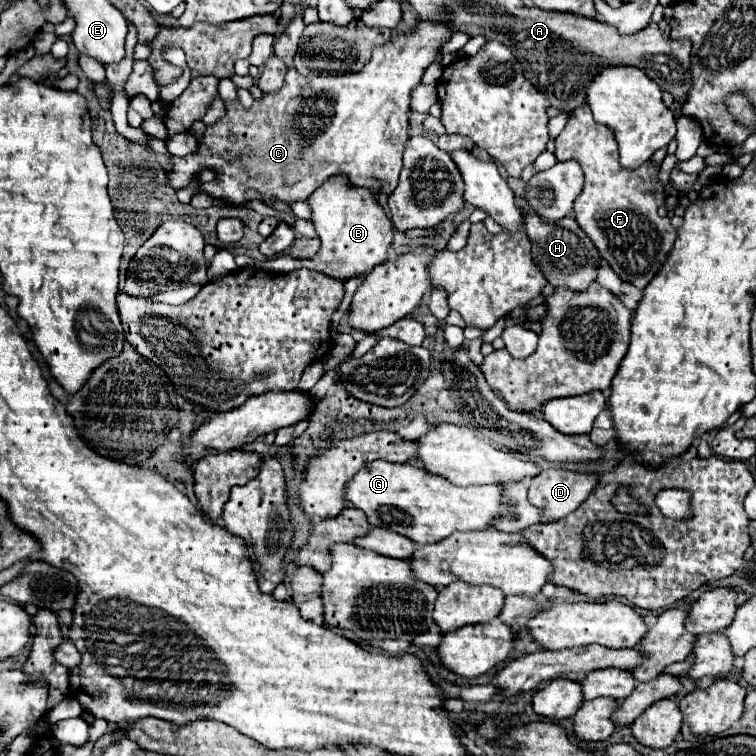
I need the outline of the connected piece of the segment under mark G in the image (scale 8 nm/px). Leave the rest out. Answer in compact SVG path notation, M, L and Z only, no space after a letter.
M378 459L366 463L346 483L344 497L350 505L366 513L372 527L388 527L420 545L426 545L442 541L454 531L478 531L488 527L498 511L502 489L493 484L456 487L444 477L426 473L422 467Z

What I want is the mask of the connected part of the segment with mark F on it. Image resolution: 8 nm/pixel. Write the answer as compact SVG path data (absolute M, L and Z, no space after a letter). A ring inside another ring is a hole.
M588 105L574 109L564 131L556 137L556 149L558 161L576 159L586 175L584 189L574 201L578 225L622 281L644 289L666 263L676 241L676 229L670 225L664 209L666 189L658 179L660 165L648 161L640 169L622 169L614 133L592 119Z

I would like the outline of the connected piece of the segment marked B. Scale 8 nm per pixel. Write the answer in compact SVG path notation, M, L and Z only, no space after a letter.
M346 175L330 177L330 181L322 185L322 189L316 189L312 193L310 207L316 233L322 241L320 251L308 260L298 260L289 255L281 255L272 260L257 260L254 266L258 270L285 274L306 267L328 277L334 277L338 281L348 281L352 277L370 273L370 269L386 261L388 247L392 245L394 239L394 231L390 219L386 217L386 213L382 211L382 207L368 189L350 187Z

